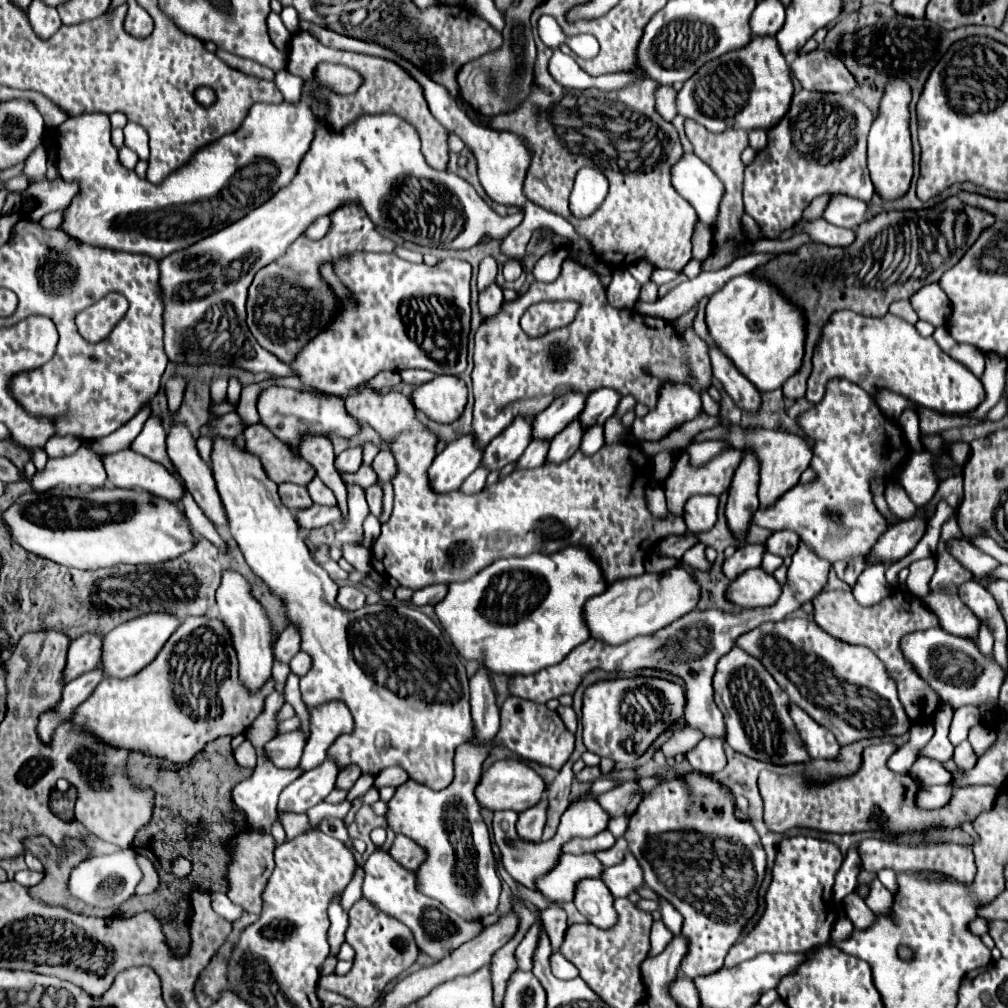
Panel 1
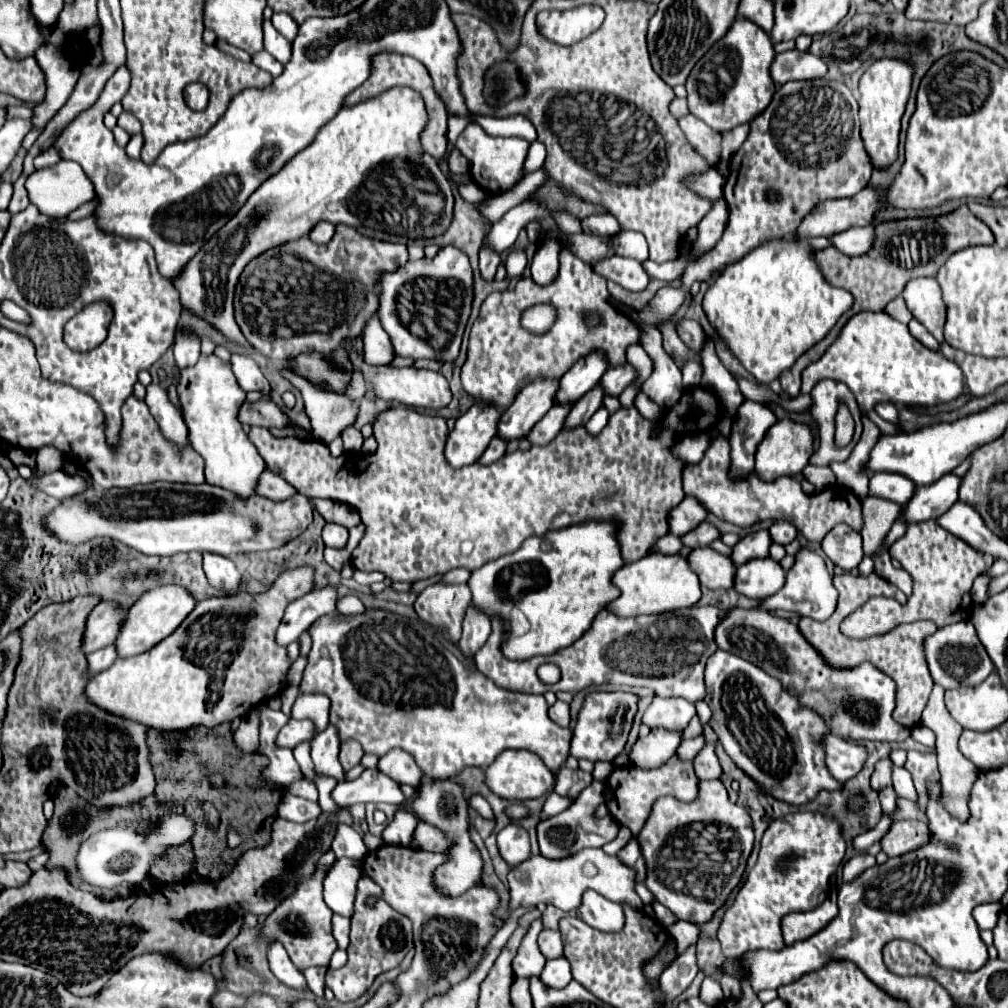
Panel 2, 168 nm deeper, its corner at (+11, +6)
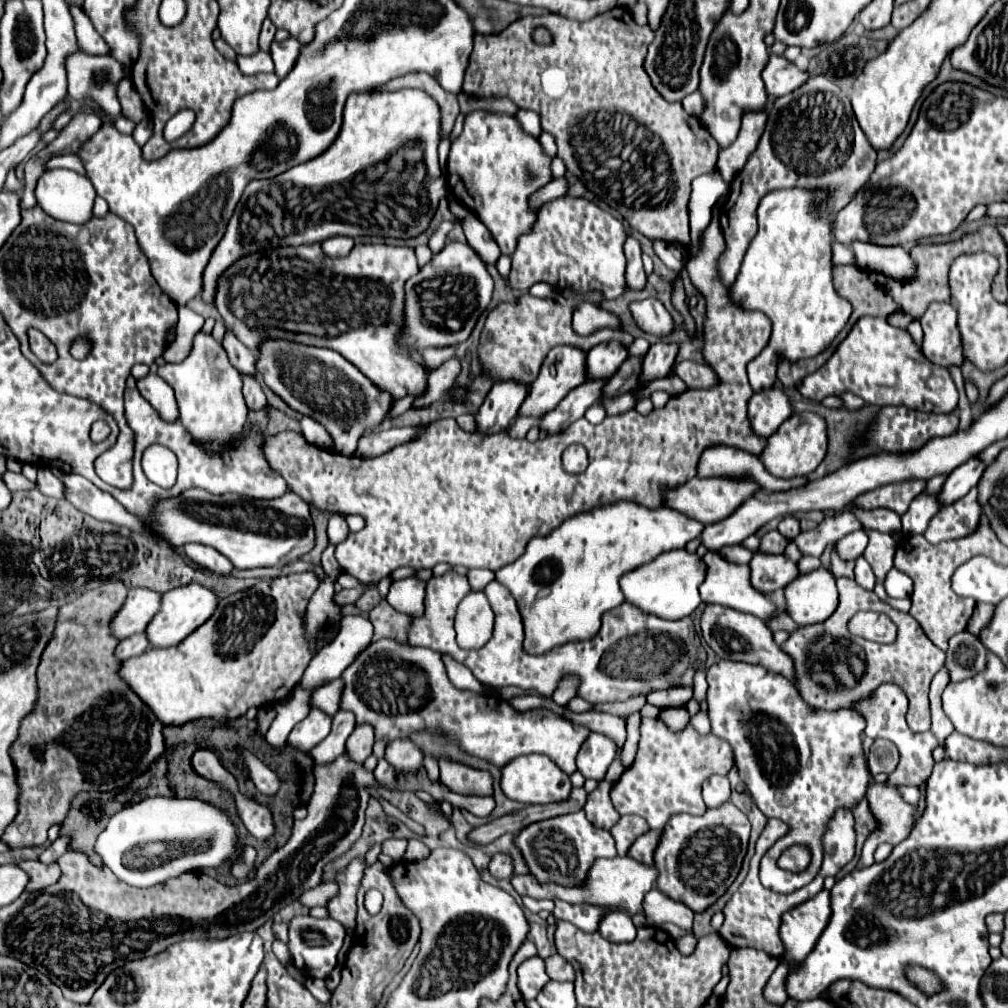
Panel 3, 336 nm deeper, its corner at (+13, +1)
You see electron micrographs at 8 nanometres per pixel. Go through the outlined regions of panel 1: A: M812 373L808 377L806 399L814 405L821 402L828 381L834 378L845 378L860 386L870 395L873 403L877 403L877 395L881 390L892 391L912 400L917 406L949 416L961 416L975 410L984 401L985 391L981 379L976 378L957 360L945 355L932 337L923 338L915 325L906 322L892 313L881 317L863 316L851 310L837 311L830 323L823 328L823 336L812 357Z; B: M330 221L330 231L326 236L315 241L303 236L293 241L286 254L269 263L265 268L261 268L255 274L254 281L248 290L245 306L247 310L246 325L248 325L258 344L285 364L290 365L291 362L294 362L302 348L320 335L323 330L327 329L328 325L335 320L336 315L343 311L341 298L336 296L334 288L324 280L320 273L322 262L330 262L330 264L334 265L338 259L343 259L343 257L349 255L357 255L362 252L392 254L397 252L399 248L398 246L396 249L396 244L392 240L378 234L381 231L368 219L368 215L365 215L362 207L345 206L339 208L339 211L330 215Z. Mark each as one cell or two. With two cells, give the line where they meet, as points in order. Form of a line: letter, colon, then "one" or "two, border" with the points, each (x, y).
A: one
B: one

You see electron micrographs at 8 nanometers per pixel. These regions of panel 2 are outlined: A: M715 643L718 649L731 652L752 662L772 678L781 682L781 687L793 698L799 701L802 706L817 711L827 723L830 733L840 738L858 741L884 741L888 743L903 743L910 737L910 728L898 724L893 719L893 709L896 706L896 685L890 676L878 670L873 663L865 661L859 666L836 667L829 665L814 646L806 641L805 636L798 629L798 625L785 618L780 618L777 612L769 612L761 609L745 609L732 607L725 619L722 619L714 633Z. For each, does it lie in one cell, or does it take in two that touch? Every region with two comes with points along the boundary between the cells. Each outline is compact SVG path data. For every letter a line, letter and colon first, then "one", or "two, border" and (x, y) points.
A: one

